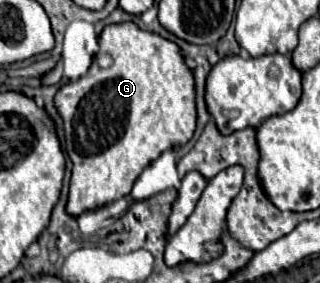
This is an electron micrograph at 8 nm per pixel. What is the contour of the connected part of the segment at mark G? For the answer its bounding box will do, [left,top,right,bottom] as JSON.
[54,21,196,217]

